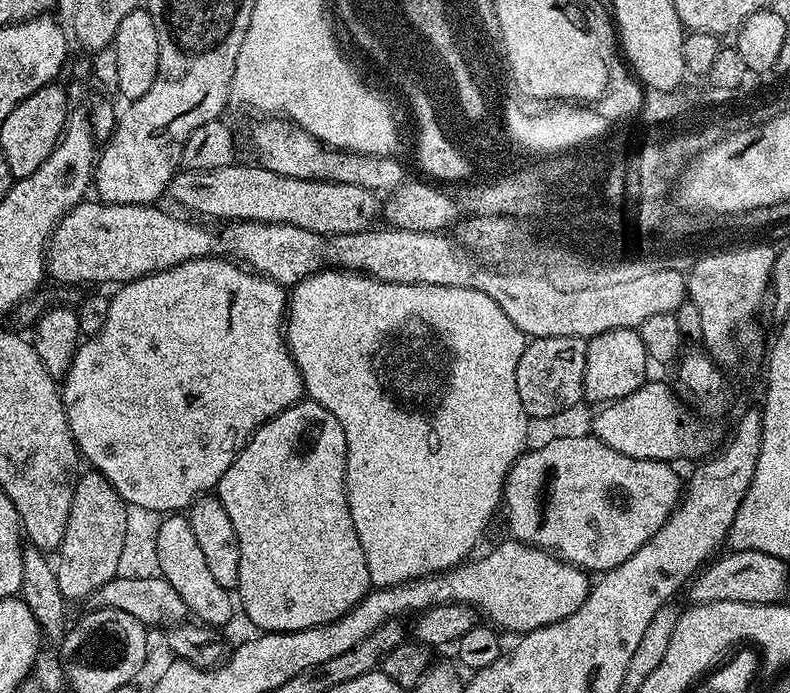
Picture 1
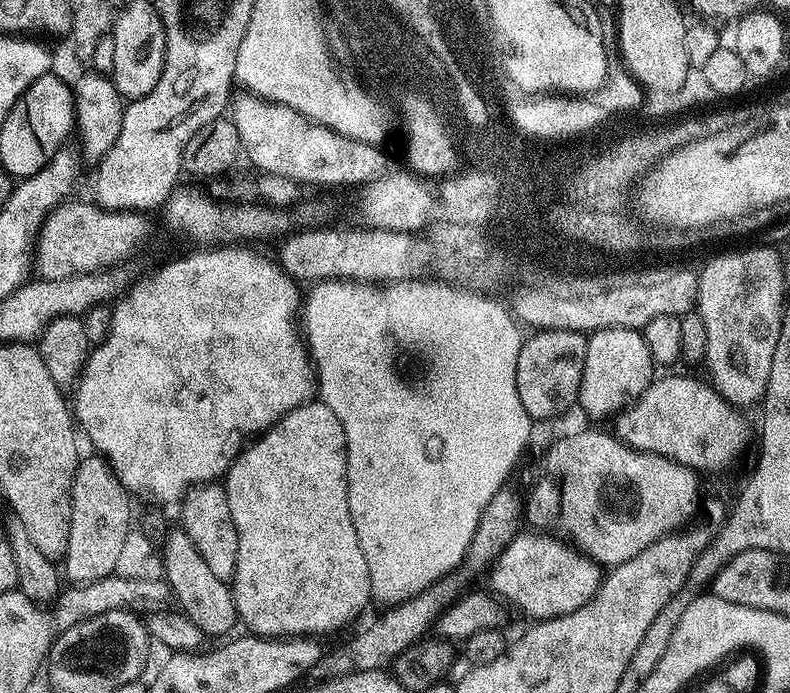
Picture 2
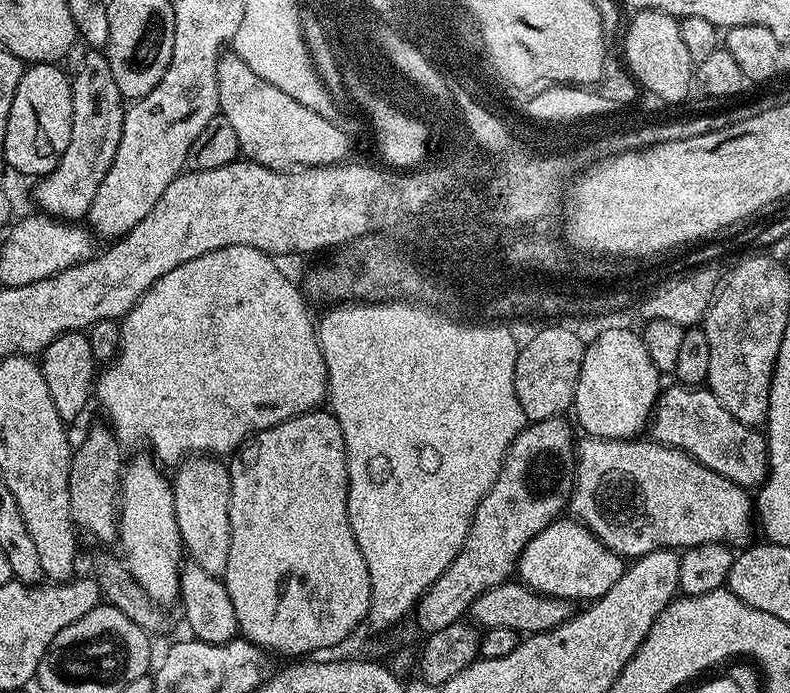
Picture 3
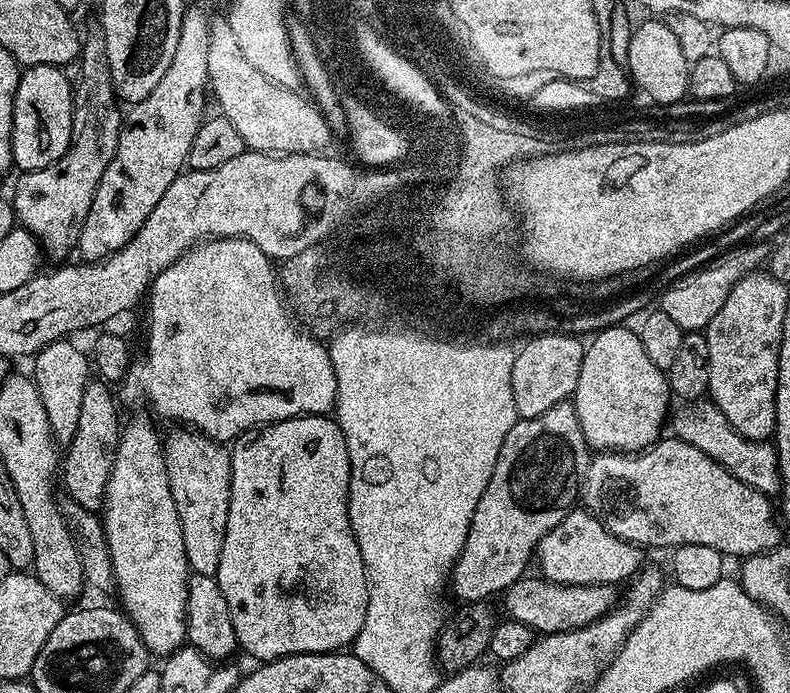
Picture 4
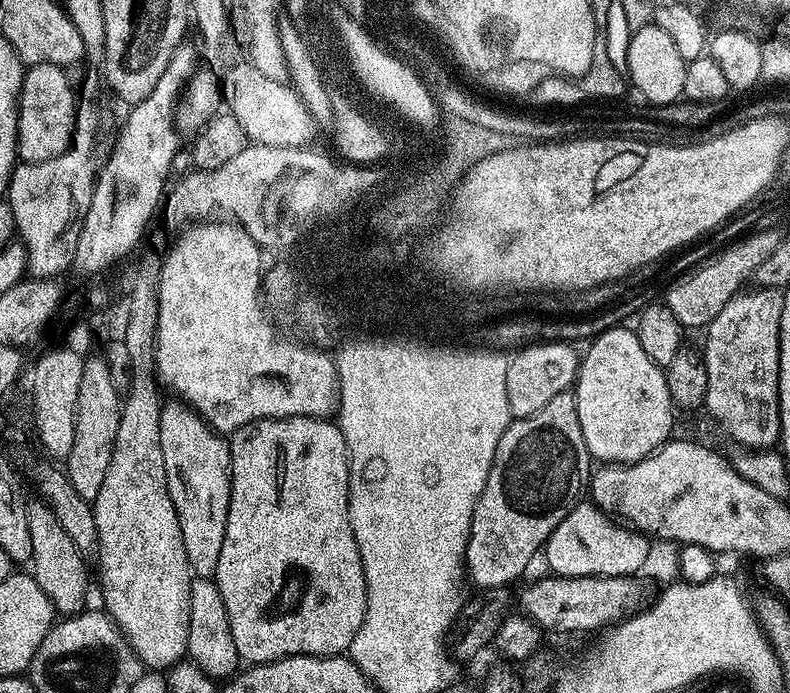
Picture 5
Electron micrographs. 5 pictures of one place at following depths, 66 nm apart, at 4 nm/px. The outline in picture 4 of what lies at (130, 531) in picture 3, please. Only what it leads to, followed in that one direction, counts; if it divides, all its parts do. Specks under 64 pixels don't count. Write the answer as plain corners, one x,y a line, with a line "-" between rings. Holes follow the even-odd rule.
136,416
120,429
118,450
104,495
102,519
112,563
112,576
116,580
115,591
120,592
120,600
124,603
123,611
136,627
136,633
140,635
149,653
156,655
157,652
160,658
164,658
181,647
188,635
190,569
186,558
186,542
182,542
182,522
178,518
178,506
174,506
174,494
170,490
162,432
160,436
159,430
152,425
153,417
148,416

